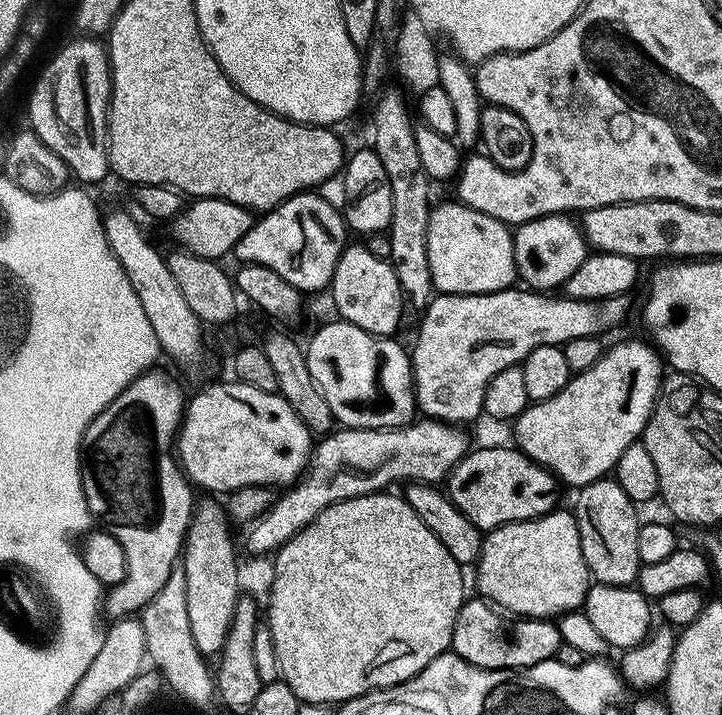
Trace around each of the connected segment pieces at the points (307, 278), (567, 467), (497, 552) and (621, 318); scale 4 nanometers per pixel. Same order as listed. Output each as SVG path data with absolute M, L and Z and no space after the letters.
M320 194L292 196L273 212L257 219L250 234L238 242L235 259L240 259L241 265L257 264L274 270L278 278L286 278L302 294L327 293L349 243L350 229L341 209L339 212L330 201L316 195Z
M632 340L629 344L618 345L617 348L609 347L603 358L589 372L581 372L573 378L566 390L562 390L562 394L533 403L514 424L517 440L515 443L519 451L529 456L534 463L547 468L561 485L569 484L573 490L611 477L622 454L626 454L626 450L630 450L630 446L634 446L643 437L660 398L661 385L665 381L665 361L661 353L651 343L648 344Z
M553 510L541 520L527 520L521 524L507 524L487 533L478 561L480 588L485 597L497 609L529 620L551 620L568 613L579 613L588 600L588 591L594 587L586 558L582 554L582 542L578 534L578 522L571 511Z
M509 290L506 292L495 292L494 294L486 294L485 296L445 296L437 295L431 301L431 304L422 312L424 321L420 324L420 337L416 340L416 352L411 353L412 366L416 374L416 402L419 411L423 413L429 420L439 420L442 424L454 424L457 426L469 426L476 419L484 416L484 403L486 402L486 394L488 387L494 382L494 378L498 378L498 374L502 374L506 370L523 365L530 354L534 354L534 350L545 348L547 345L556 347L564 347L570 341L577 341L578 338L584 337L601 337L606 333L620 327L632 312L631 295L615 296L612 299L596 299L596 300L575 300L569 296L547 296L535 290L523 290L524 292L516 292L517 290Z

